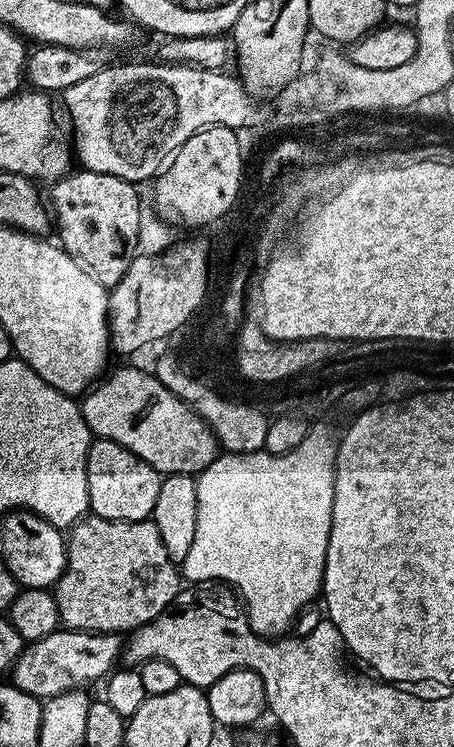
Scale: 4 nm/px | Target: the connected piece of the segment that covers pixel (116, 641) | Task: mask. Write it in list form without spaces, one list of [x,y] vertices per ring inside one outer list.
[[[64,628],[46,638],[25,643],[20,657],[10,669],[10,682],[18,690],[43,702],[58,694],[87,689],[95,680],[103,681],[117,667],[122,656],[122,640],[114,632],[76,632]]]

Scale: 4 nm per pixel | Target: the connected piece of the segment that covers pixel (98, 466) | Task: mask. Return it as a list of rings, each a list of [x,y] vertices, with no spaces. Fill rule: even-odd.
[[[93,439],[86,462],[88,506],[91,515],[126,522],[149,519],[154,510],[154,502],[158,502],[161,479],[161,473],[153,470],[130,450],[126,450],[126,446],[113,440]]]

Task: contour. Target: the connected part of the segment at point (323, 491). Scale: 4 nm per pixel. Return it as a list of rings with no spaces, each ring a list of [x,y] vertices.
[[[309,431],[308,437],[298,446],[294,446],[294,450],[290,450],[286,454],[278,454],[273,456],[270,452],[263,450],[255,453],[256,469],[253,472],[232,472],[233,457],[228,454],[217,455],[214,462],[210,462],[210,466],[206,466],[206,470],[199,473],[195,477],[196,489],[198,490],[198,502],[201,506],[216,508],[220,504],[220,508],[224,512],[208,512],[202,510],[196,519],[194,526],[194,542],[190,546],[190,554],[186,554],[182,565],[182,576],[185,581],[193,580],[198,586],[205,582],[223,582],[231,586],[242,597],[243,603],[248,603],[248,612],[246,611],[246,619],[248,625],[259,635],[265,638],[275,637],[277,634],[284,634],[288,627],[296,620],[296,615],[311,602],[312,599],[319,597],[322,592],[324,582],[323,567],[316,566],[312,569],[308,565],[308,560],[304,556],[300,556],[300,548],[316,548],[322,550],[328,545],[328,535],[330,534],[330,522],[332,521],[332,499],[334,498],[334,474],[336,473],[336,450],[337,445],[324,432]]]

